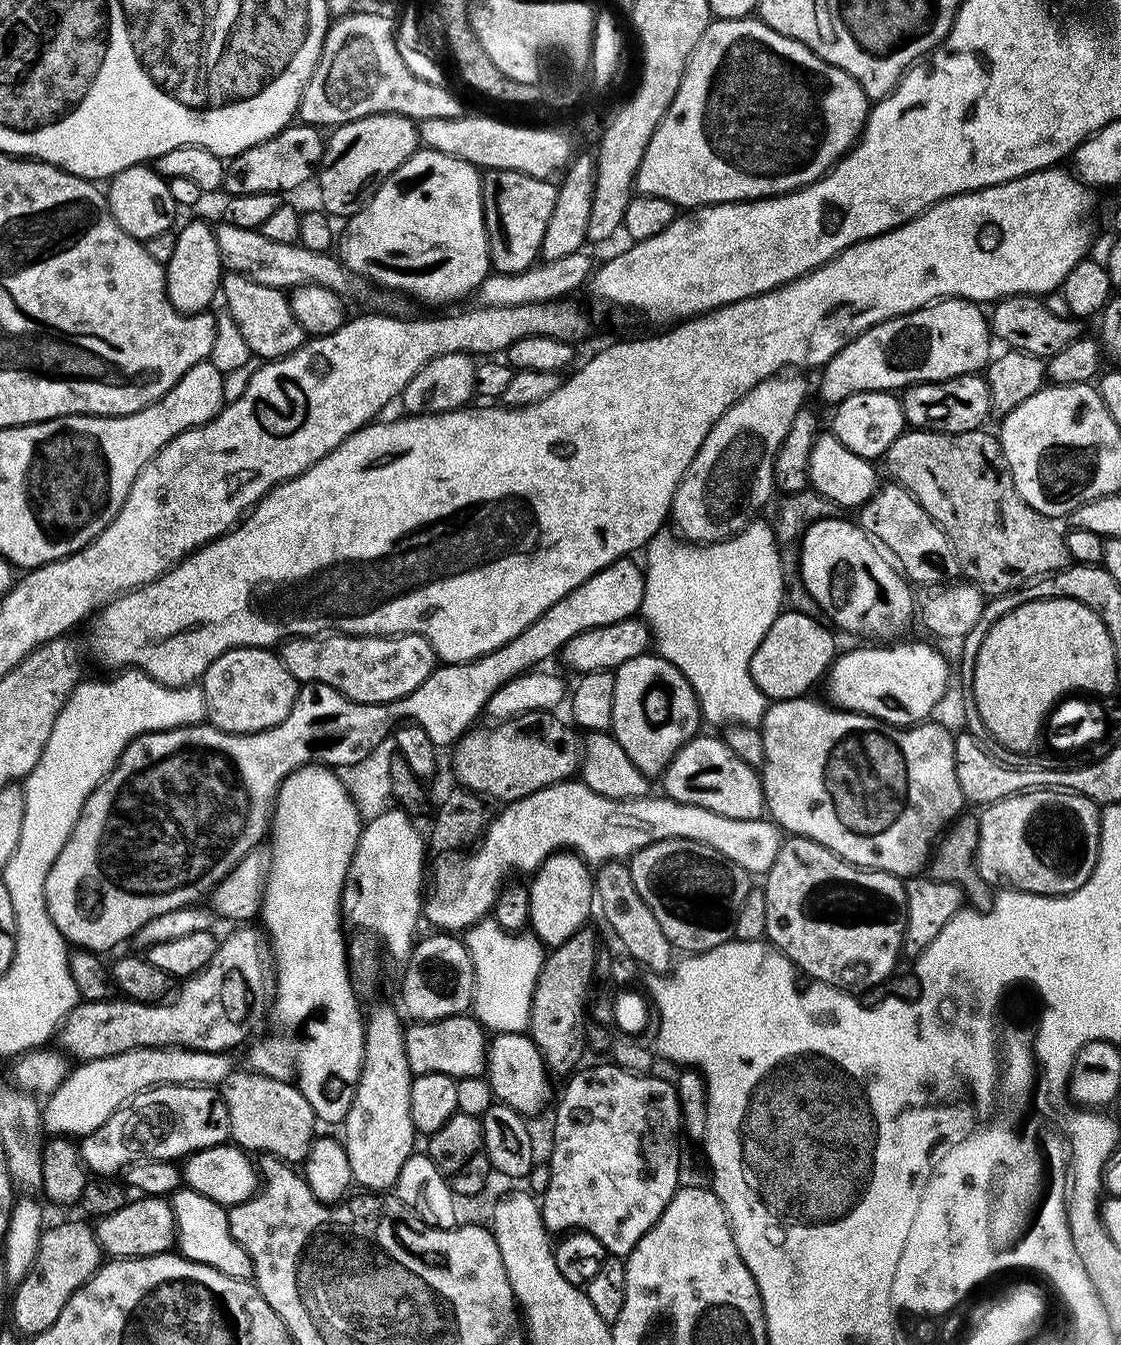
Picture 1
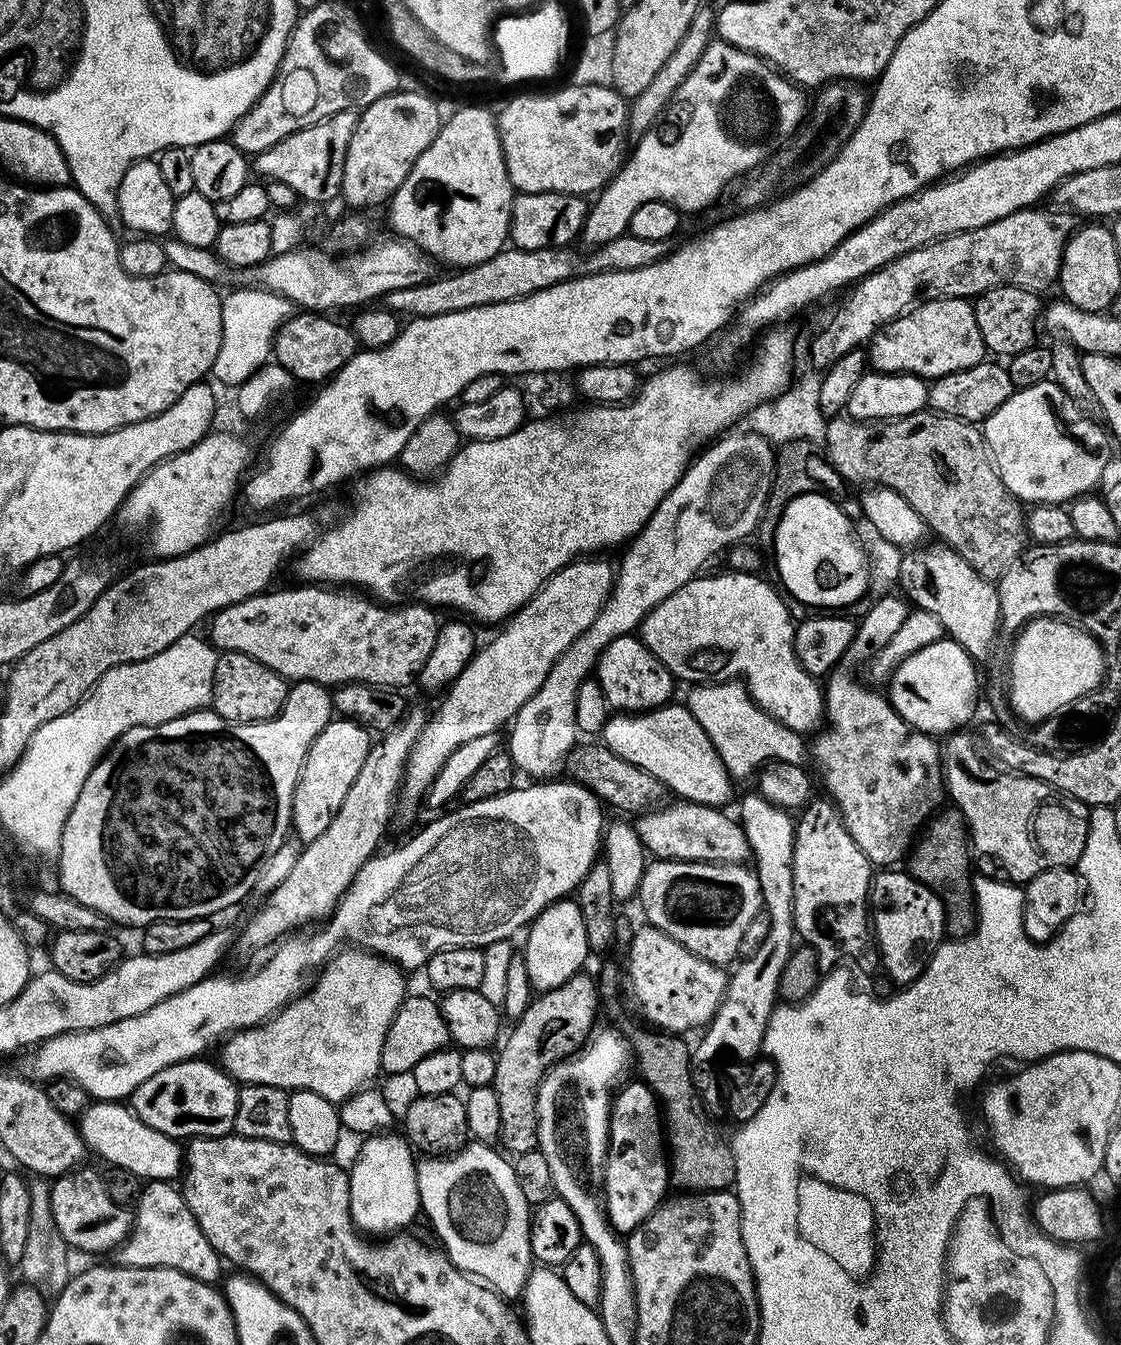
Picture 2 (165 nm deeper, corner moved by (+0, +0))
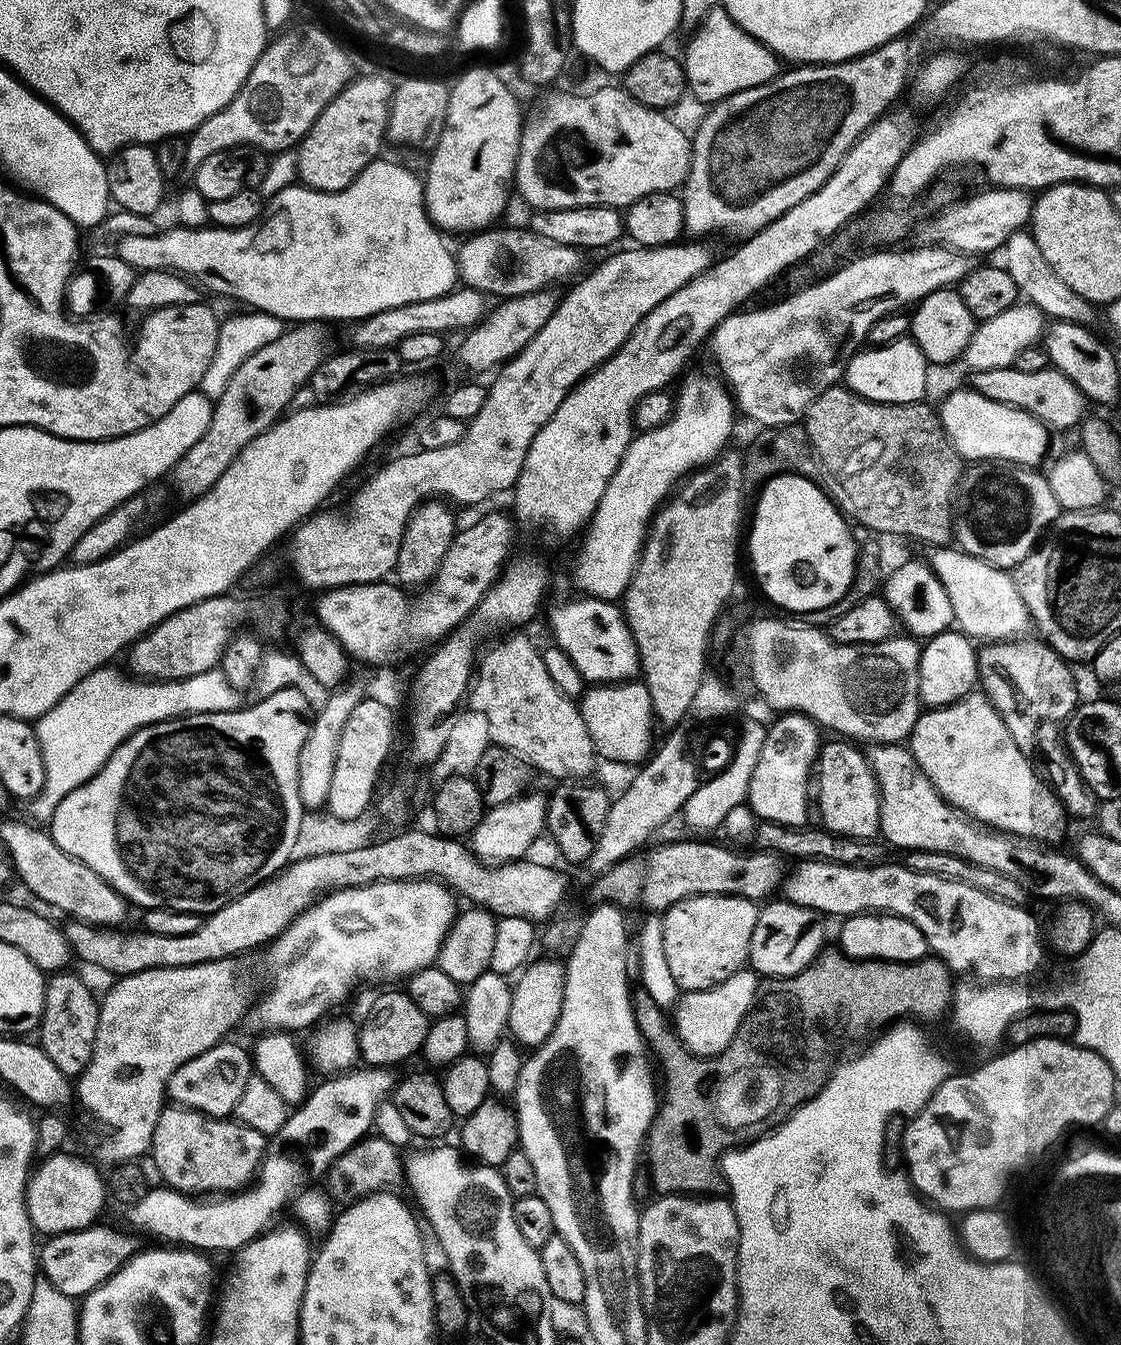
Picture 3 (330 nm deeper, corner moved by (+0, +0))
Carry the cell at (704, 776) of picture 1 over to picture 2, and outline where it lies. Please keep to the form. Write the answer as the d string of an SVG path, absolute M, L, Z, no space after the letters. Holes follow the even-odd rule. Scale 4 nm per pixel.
M669 702L663 708L653 708L650 712L639 714L609 715L602 733L602 743L614 754L626 758L626 762L654 774L654 778L658 778L658 782L663 784L669 793L677 792L681 801L724 806L732 796L733 777L728 775L728 767L722 762L714 742L710 742L706 730L702 730L698 718L694 718L692 711L683 703L676 703Z

